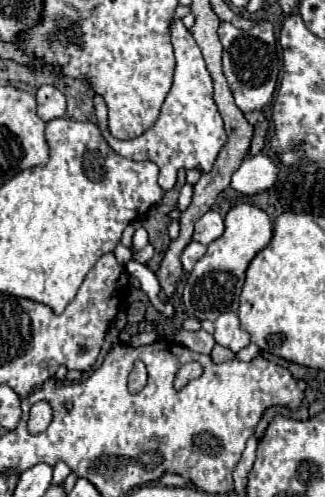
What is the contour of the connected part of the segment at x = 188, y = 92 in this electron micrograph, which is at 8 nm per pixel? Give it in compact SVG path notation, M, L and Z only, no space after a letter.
M174 20L170 24L170 36L174 42L174 56L176 56L172 86L170 86L170 92L162 104L158 120L140 138L130 140L130 142L116 140L108 132L104 100L98 94L94 96L94 114L98 118L98 128L104 136L104 140L110 144L110 148L116 154L120 152L122 158L128 158L134 162L142 162L142 160L154 162L160 168L160 186L164 190L174 188L176 172L180 168L184 168L184 170L194 168L202 174L210 172L214 166L214 160L218 156L218 150L222 150L222 146L226 142L222 116L218 114L218 108L214 106L214 98L212 98L212 78L206 70L206 64L202 60L202 52L198 48L198 44L194 42L192 34L184 28L182 20Z

